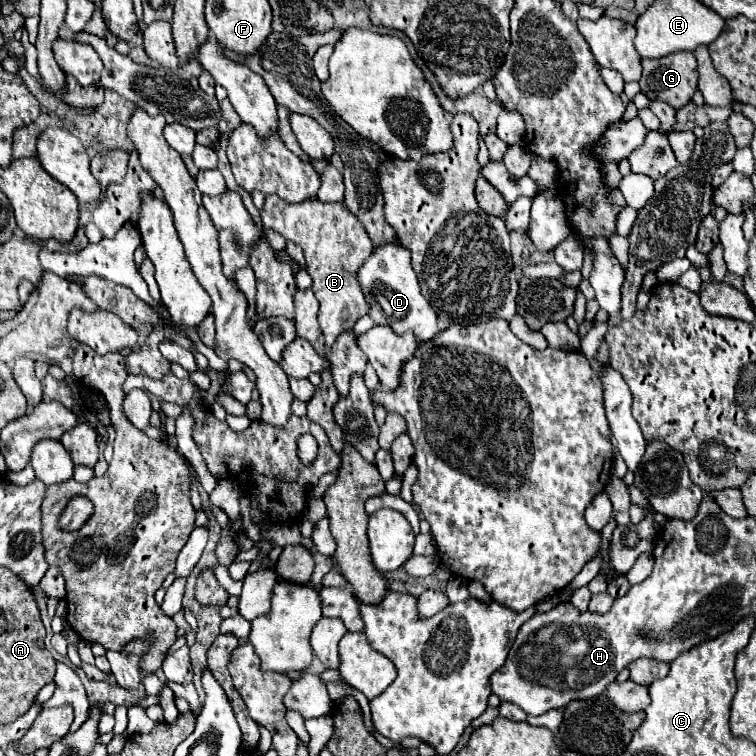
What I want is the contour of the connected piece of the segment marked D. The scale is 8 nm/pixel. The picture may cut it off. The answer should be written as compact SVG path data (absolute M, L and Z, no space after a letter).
M386 242L376 246L370 258L366 258L360 266L358 282L366 302L370 304L370 318L376 324L390 326L396 334L412 330L420 340L432 340L432 336L440 332L436 324L436 312L432 310L428 300L424 300L416 272L410 266L410 252L402 244Z

